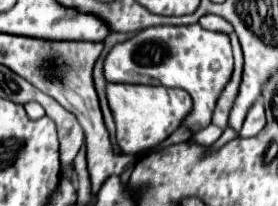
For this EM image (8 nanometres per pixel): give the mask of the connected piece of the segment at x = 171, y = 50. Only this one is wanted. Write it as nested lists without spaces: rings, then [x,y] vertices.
[[[192,24],[192,26],[154,26],[154,28],[146,28],[146,30],[140,30],[136,32],[130,40],[122,42],[122,44],[116,44],[108,56],[104,58],[104,78],[106,82],[126,82],[126,84],[150,84],[150,86],[178,86],[182,90],[186,90],[190,96],[192,96],[192,114],[188,114],[188,118],[184,118],[184,124],[180,126],[186,126],[188,130],[192,132],[198,132],[202,128],[206,128],[210,124],[210,118],[212,118],[212,112],[214,112],[214,104],[222,92],[222,88],[228,84],[232,76],[232,48],[230,48],[230,40],[226,34],[220,34],[220,32],[208,32],[204,28],[200,28],[200,24]]]

